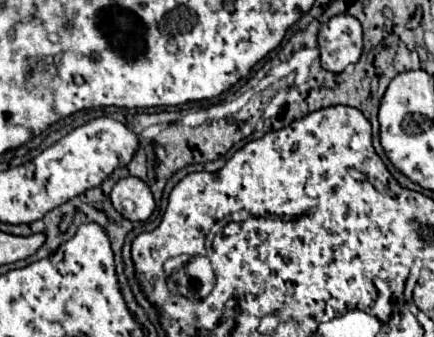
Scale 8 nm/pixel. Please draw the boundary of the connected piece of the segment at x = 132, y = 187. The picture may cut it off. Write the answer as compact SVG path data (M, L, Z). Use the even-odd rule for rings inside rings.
M123 177L111 191L115 209L127 219L147 219L155 209L155 199L145 181L137 177Z

